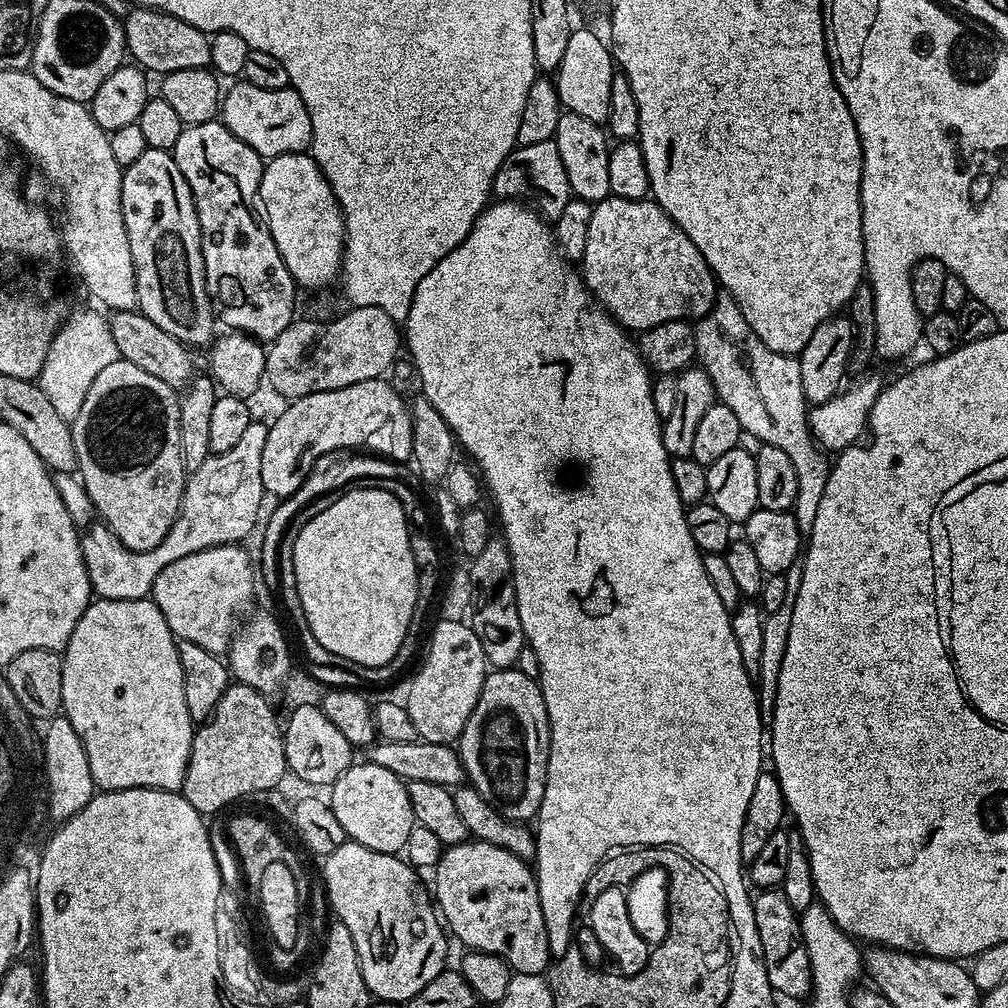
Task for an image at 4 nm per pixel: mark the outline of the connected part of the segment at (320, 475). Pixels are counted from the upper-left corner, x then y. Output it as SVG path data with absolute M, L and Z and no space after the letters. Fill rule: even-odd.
M329 454L320 456L318 462L310 470L310 474L294 490L294 494L283 497L280 505L274 510L270 524L266 526L266 536L262 541L261 558L258 561L258 576L266 587L277 591L277 597L283 596L280 589L284 585L281 573L283 563L283 547L287 541L287 536L292 531L293 525L303 521L313 510L321 506L338 502L347 492L353 492L366 485L376 488L376 480L389 479L394 472L393 461L387 458L373 458L368 454Z

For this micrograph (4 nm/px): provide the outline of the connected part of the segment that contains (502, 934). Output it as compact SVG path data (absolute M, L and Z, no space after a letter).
M469 838L463 844L449 844L445 847L444 857L436 863L434 875L434 900L438 905L439 915L446 921L450 932L452 927L451 935L456 935L465 944L465 949L493 952L508 963L513 973L521 972L535 976L547 973L553 955L546 934L546 922L542 918L542 902L538 902L536 874L522 858L510 854L510 850L502 846Z

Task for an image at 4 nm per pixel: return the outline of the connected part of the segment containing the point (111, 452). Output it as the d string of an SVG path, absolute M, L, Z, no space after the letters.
M116 360L98 378L86 393L82 410L70 422L74 438L74 454L78 477L95 508L95 515L130 550L152 552L166 538L170 526L180 515L186 469L180 445L180 401L177 389L166 386L134 366L129 360Z

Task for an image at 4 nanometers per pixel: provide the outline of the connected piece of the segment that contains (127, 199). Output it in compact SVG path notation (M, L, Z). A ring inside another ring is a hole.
M148 147L135 162L130 162L123 169L122 218L126 222L126 238L130 238L130 254L134 258L139 312L150 318L154 326L162 326L166 334L174 334L178 342L193 349L207 349L214 340L214 313L206 290L198 214L190 186L186 178L182 178L182 170L178 170L178 162L171 151Z

